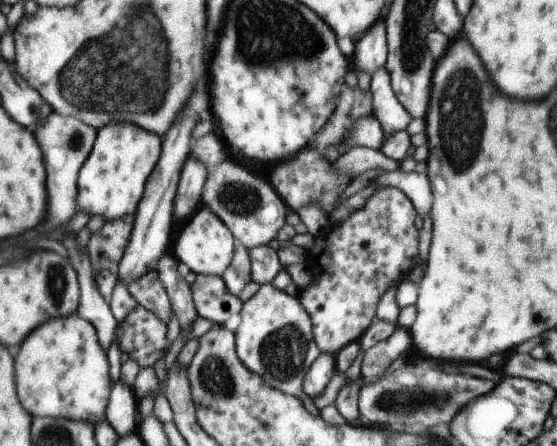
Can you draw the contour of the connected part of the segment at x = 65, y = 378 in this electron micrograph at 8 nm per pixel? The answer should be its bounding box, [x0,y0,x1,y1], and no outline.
[17,312,112,422]

